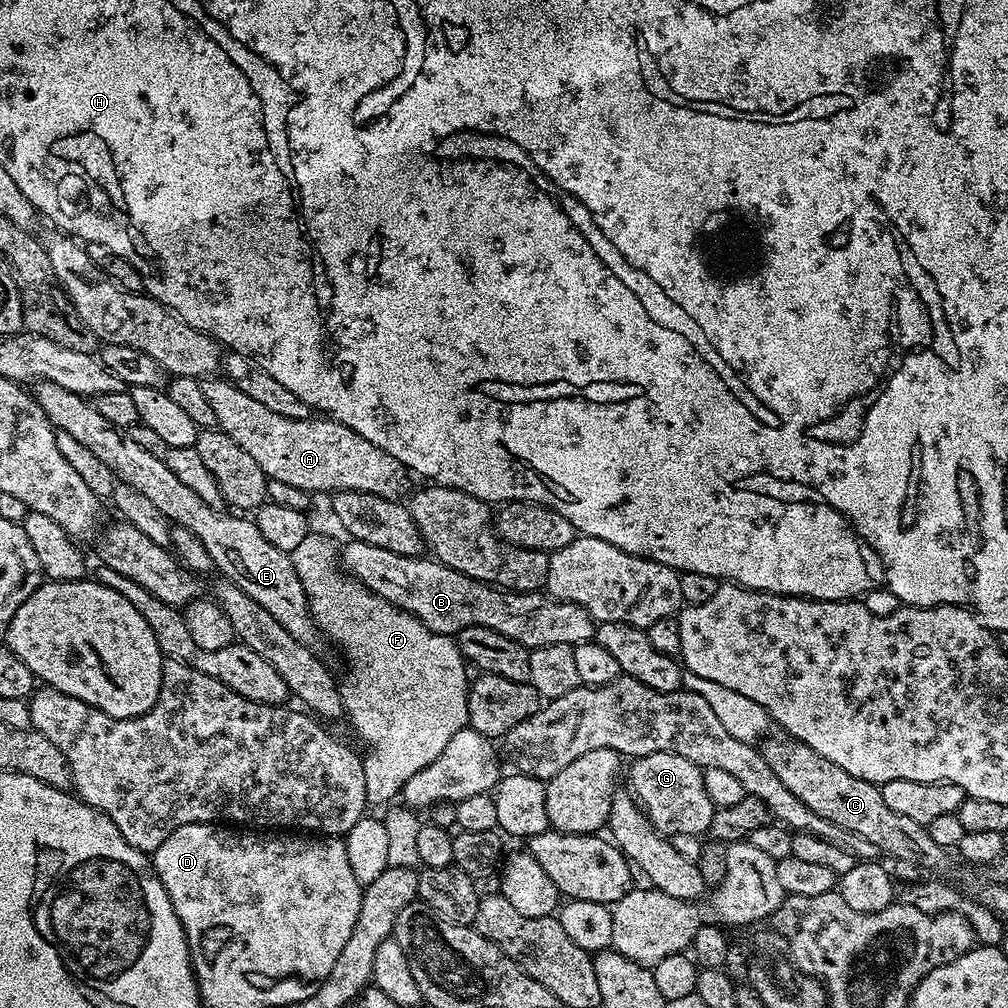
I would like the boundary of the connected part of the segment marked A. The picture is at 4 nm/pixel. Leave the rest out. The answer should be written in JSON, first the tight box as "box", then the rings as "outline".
{"box":[200,378,410,500],"outline":[[[223,378],[201,379],[200,386],[210,402],[210,410],[214,410],[220,431],[230,434],[246,454],[253,456],[269,480],[287,482],[313,494],[361,492],[387,500],[403,497],[403,492],[409,491],[410,472],[398,458],[386,454],[386,450],[374,446],[374,442],[366,442],[362,434],[354,434],[354,430],[336,420],[282,418],[282,414],[273,414],[268,407],[254,402],[250,394],[242,394],[238,386]]]}

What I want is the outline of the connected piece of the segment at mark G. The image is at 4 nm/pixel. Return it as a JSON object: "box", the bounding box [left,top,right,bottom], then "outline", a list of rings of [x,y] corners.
{"box":[627,752,717,838],"outline":[[[665,752],[635,757],[631,764],[627,787],[634,793],[640,807],[648,815],[649,822],[663,836],[669,838],[678,834],[700,836],[708,832],[717,807],[712,804],[710,794],[706,794],[703,768],[690,762],[690,758],[682,758],[682,754]]]}

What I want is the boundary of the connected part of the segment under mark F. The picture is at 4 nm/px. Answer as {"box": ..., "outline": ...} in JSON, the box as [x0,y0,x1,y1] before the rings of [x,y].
{"box":[290,534,470,805],"outline":[[[309,534],[290,555],[308,595],[308,610],[317,629],[340,647],[348,663],[348,673],[339,690],[346,720],[356,727],[357,734],[372,751],[363,757],[366,798],[369,805],[387,805],[401,795],[408,779],[438,758],[454,734],[468,727],[470,675],[465,658],[453,637],[430,630],[417,616],[386,602],[386,598],[374,595],[362,581],[345,574],[338,563],[338,544],[336,548],[330,537]]]}

